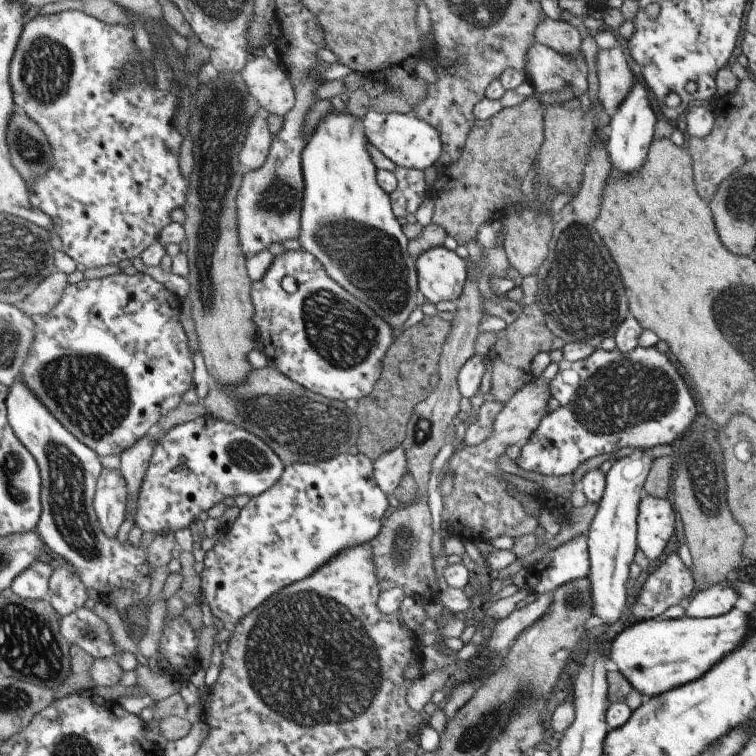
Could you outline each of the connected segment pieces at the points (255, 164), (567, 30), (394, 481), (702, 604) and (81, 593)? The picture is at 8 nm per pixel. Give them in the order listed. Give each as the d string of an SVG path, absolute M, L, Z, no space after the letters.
M259 110L253 118L240 153L240 162L245 170L261 169L267 158L274 140L269 132L269 122L266 120L266 110Z
M545 18L536 29L536 41L548 48L571 56L575 52L581 53L584 37L583 29L577 22L564 22Z
M403 446L381 455L374 462L374 478L377 485L387 494L389 506L398 508L401 504L395 493L408 472L408 459Z
M724 583L711 585L707 589L695 590L685 606L684 617L717 617L734 608L737 594Z
M66 561L54 569L50 579L50 604L62 616L83 608L87 602L87 586Z

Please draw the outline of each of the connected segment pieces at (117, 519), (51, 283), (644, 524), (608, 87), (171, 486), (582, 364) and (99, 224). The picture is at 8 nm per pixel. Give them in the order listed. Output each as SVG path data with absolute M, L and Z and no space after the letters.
M105 468L97 484L95 508L104 532L116 537L127 514L128 482L122 471Z
M57 270L49 276L27 299L19 302L18 310L29 317L39 318L48 314L61 301L70 286L67 274Z
M649 496L640 501L635 543L649 562L661 556L665 542L673 534L673 520L669 502Z
M622 46L606 50L600 48L598 55L598 100L604 110L613 114L623 106L633 90L633 74L625 62L626 50Z
M212 415L172 427L159 438L140 489L135 524L155 535L191 528L203 511L229 496L259 497L284 477L283 459L267 442Z
M637 346L629 353L616 348L607 352L598 347L588 358L578 362L563 359L555 378L549 382L552 396L560 403L560 407L548 413L525 445L519 446L520 453L515 462L521 469L533 471L533 474L538 472L556 477L572 475L587 460L602 454L613 454L620 448L651 449L660 443L671 445L671 440L675 440L695 416L693 400L681 376L655 347Z
M60 11L59 13L37 16L29 21L23 29L10 70L11 85L14 91L14 102L17 108L28 115L47 136L54 153L54 164L36 180L27 182L30 202L34 208L45 212L53 222L54 231L62 240L62 251L75 263L82 264L87 269L99 268L104 271L106 266L118 266L125 260L135 261L154 242L158 242L163 228L173 223L171 212L182 209L187 203L187 194L192 188L191 176L185 178L181 172L181 146L184 134L176 125L180 112L184 86L176 75L176 70L170 63L170 58L163 45L152 44L151 65L153 66L153 86L151 76L145 72L145 58L137 48L134 30L126 25L111 25L101 22L101 19L89 16L80 11Z

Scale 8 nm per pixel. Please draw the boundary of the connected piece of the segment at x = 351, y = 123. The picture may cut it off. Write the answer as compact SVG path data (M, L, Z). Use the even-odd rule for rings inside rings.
M333 108L321 122L317 131L310 137L308 148L304 151L304 210L302 211L301 246L310 251L333 278L345 290L372 308L391 329L405 326L413 310L426 298L420 290L416 259L408 250L409 238L405 236L395 214L393 200L377 181L377 168L371 162L362 119L351 116L345 109L343 113Z

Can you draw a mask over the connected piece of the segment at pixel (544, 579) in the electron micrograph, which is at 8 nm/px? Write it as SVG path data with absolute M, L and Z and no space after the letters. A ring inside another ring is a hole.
M588 534L551 550L529 568L525 586L539 595L554 593L570 581L590 575L590 539Z

